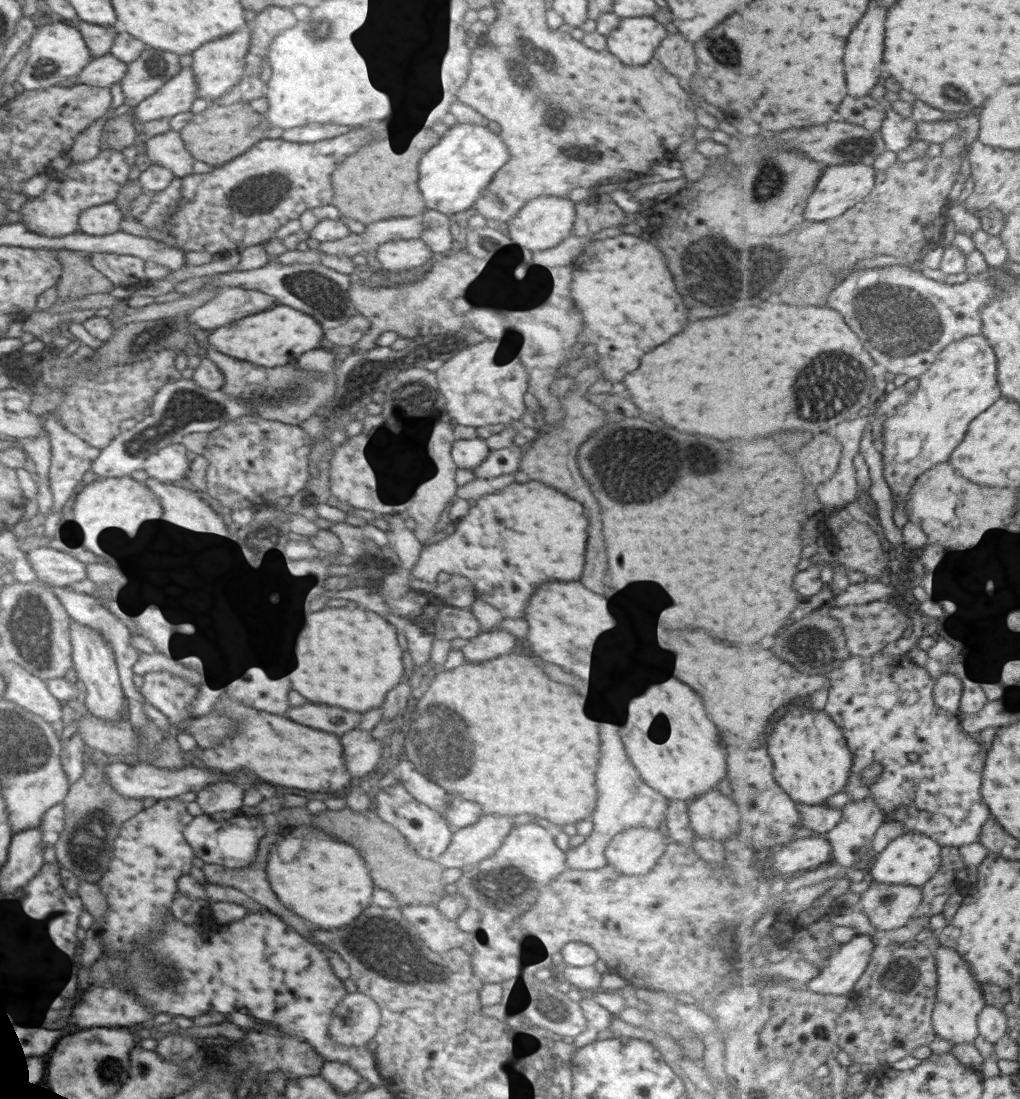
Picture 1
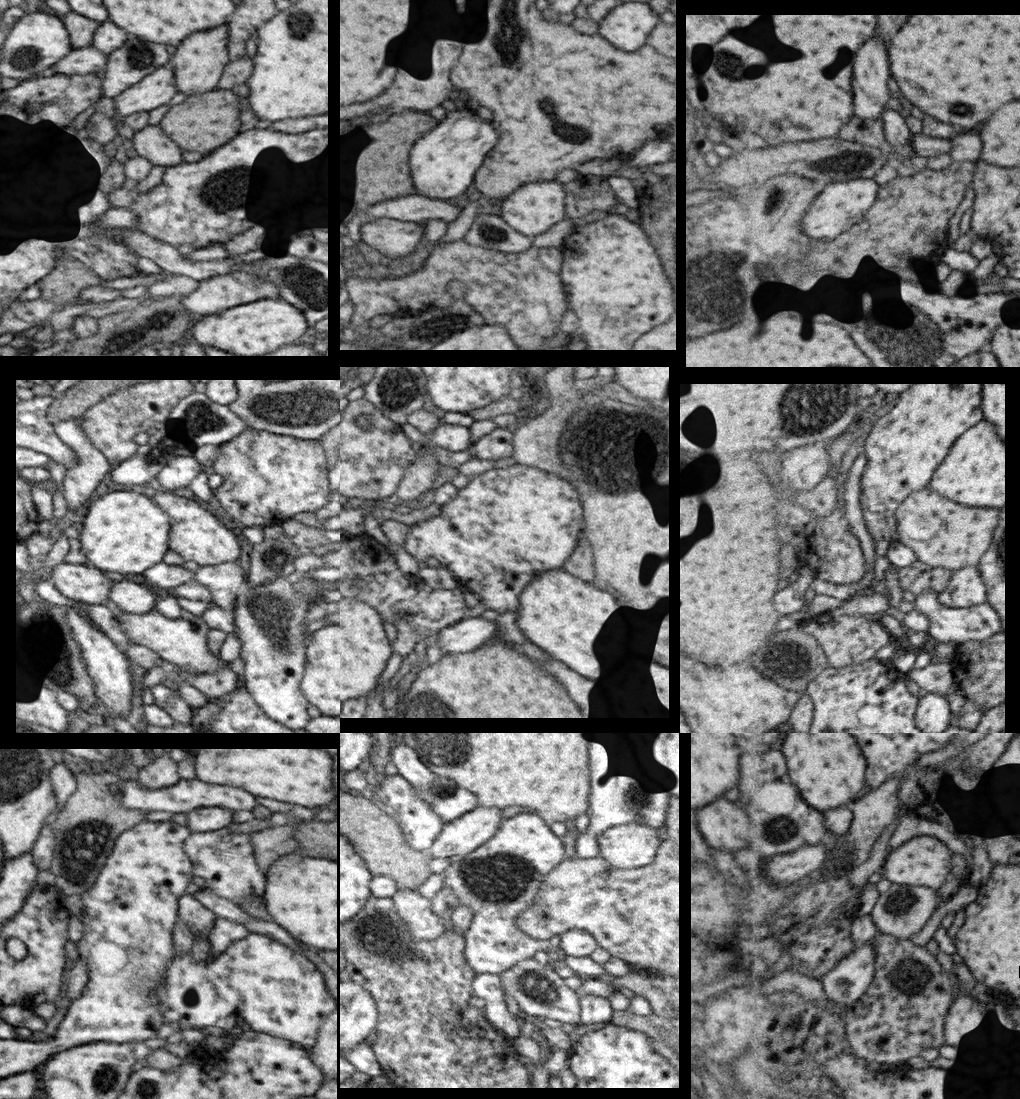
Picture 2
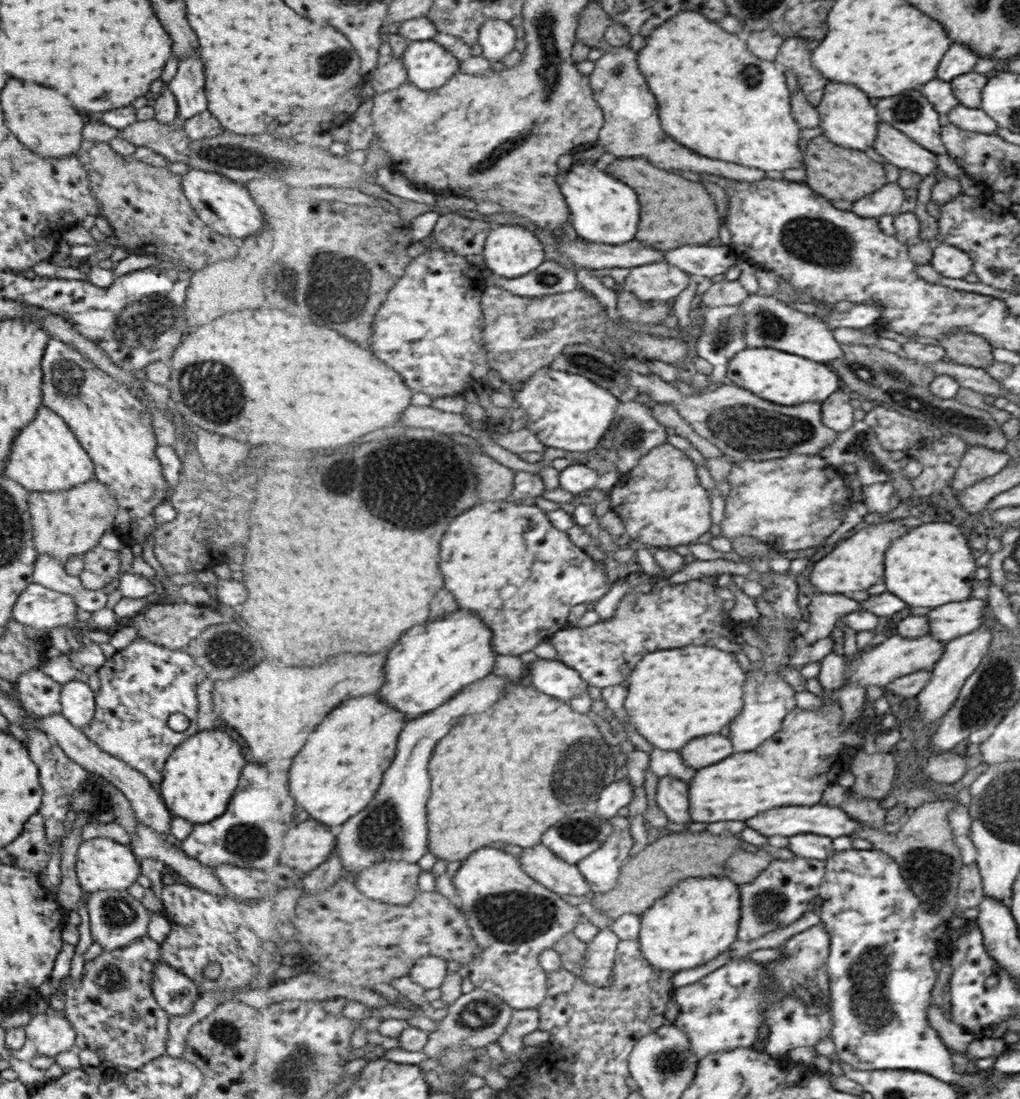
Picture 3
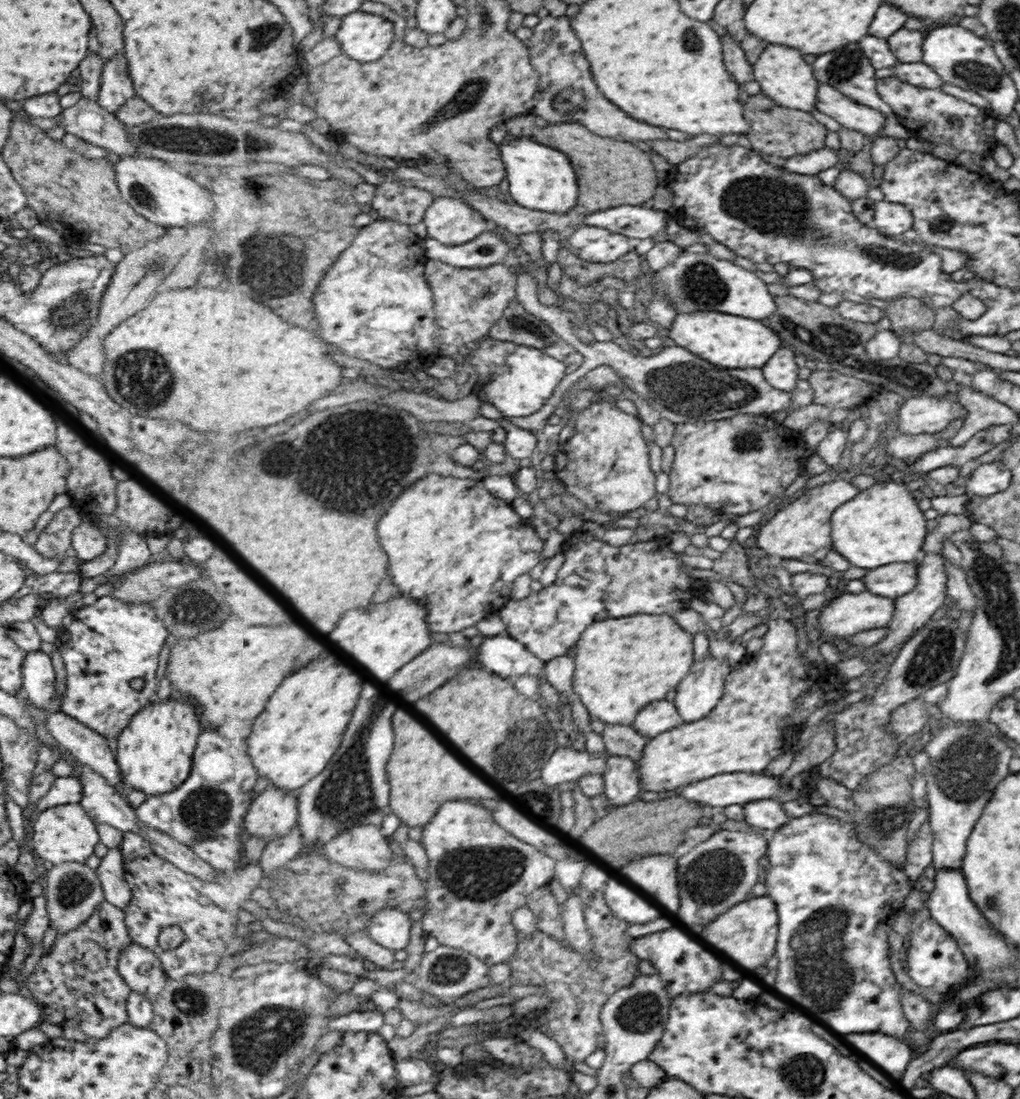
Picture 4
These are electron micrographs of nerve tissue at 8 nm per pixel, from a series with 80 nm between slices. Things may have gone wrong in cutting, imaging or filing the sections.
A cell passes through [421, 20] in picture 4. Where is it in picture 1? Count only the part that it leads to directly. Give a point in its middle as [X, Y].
[569, 3]

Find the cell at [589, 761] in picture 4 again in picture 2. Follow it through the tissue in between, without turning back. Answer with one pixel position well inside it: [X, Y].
[416, 774]

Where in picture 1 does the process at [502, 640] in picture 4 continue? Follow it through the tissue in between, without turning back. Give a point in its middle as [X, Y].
[488, 644]

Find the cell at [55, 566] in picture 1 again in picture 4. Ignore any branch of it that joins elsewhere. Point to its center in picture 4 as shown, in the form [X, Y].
[892, 581]

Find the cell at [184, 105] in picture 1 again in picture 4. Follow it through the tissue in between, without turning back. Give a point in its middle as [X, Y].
[832, 102]

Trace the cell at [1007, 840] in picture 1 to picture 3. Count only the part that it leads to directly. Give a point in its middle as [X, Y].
[28, 851]

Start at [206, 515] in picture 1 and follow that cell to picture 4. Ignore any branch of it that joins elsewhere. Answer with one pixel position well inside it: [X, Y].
[803, 527]

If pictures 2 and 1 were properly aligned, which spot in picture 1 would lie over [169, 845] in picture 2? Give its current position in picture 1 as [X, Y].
[173, 829]

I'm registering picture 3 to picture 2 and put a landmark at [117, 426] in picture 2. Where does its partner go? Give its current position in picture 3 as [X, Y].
[936, 458]

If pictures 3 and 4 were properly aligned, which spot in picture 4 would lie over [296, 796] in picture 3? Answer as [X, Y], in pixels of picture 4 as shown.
[258, 755]

